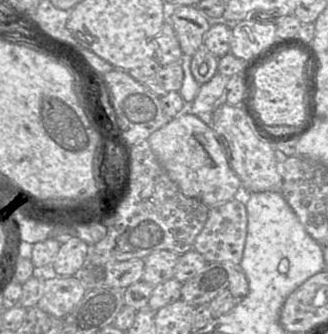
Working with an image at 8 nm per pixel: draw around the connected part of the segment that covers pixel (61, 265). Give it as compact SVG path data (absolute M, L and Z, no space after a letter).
M72 238L64 244L55 256L52 267L58 276L74 276L86 264L89 246L79 238Z

